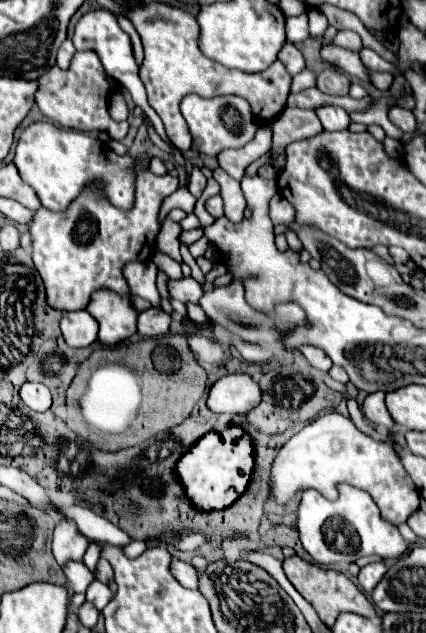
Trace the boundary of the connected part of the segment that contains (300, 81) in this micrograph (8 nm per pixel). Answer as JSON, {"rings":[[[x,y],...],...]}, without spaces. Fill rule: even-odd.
{"rings":[[[305,68],[297,76],[293,76],[291,90],[301,92],[301,90],[307,90],[307,88],[315,88],[315,86],[317,86],[317,76],[309,68]]]}

